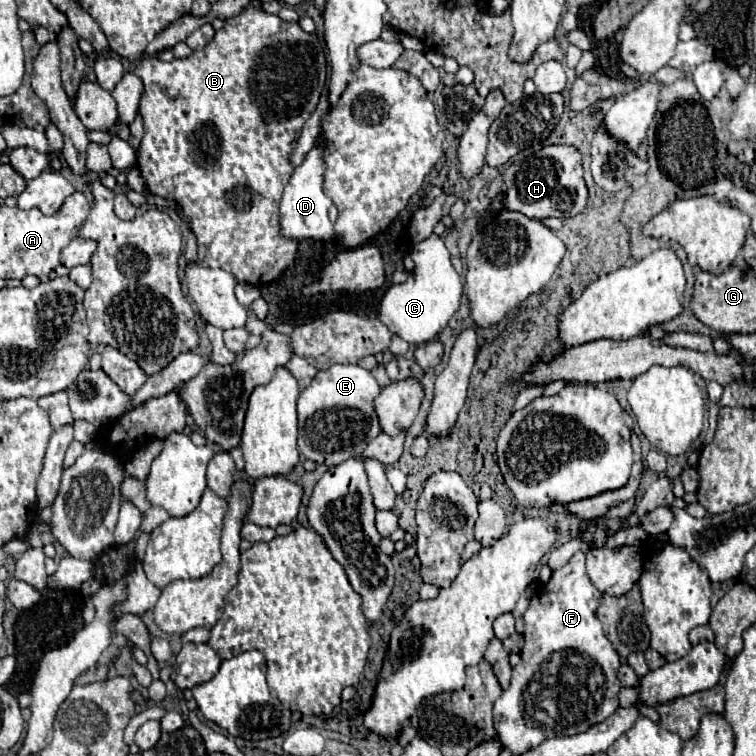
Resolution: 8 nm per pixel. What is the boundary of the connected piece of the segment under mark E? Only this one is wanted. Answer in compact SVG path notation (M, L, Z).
M333 364L317 372L311 384L297 398L299 414L299 452L325 466L335 466L347 458L361 456L365 446L381 432L373 408L375 396L381 386L373 374L357 364Z

